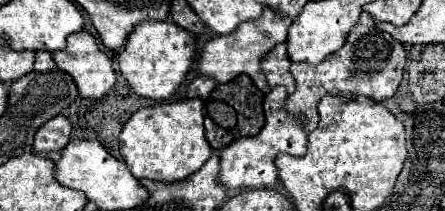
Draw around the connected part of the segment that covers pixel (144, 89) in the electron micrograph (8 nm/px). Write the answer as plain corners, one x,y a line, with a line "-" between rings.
172,20
144,22
130,32
126,46
118,56
118,62
120,72
124,74
124,78
130,82
138,96
152,100
168,100
190,72
196,58
194,52
196,52
194,36
178,28
178,24
174,24

